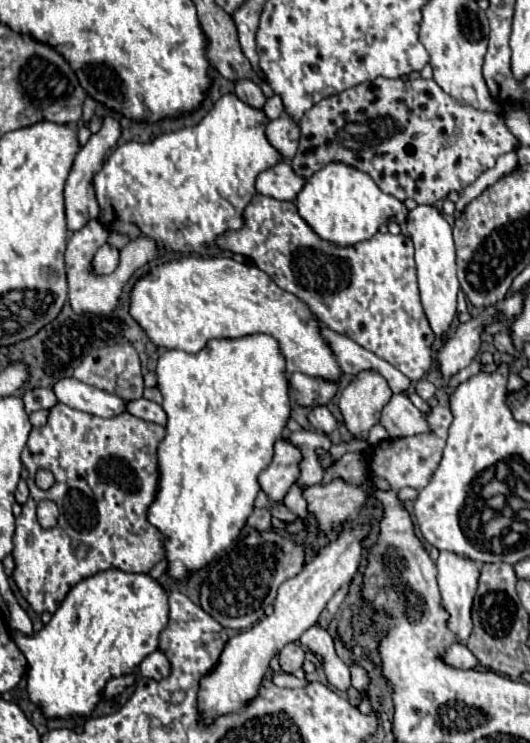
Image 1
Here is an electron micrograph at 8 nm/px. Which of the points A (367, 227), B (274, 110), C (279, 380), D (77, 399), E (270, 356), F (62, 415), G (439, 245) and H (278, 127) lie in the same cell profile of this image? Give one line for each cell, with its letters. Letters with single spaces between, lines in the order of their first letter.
A
B
C E
D
F
G
H

